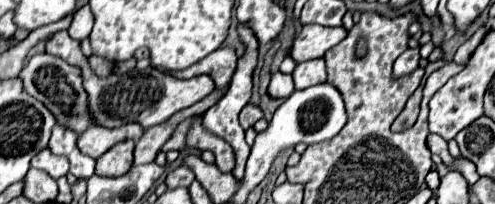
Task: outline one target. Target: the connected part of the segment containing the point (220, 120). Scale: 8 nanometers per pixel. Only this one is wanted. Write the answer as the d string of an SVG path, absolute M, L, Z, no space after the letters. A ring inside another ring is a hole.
M239 24L237 30L239 30L239 36L241 36L243 44L247 46L245 56L243 56L243 58L239 60L239 64L237 64L237 70L235 70L235 74L233 74L233 78L231 78L231 86L229 86L227 94L225 94L215 106L211 106L211 108L203 114L203 126L205 126L207 130L211 130L215 136L219 136L219 138L223 138L223 140L227 140L227 142L231 144L231 148L235 150L235 160L237 160L232 174L237 180L241 180L241 178L243 178L243 172L245 172L245 162L247 162L247 156L249 156L249 146L247 146L247 142L245 142L245 130L241 128L237 116L239 116L241 108L243 108L243 106L249 102L249 98L251 98L251 88L253 88L251 76L253 76L253 68L255 68L255 64L257 64L257 44L259 44L259 42L257 42L257 38L253 36L253 32L247 30L247 26Z

